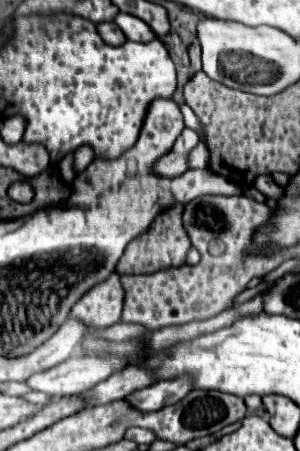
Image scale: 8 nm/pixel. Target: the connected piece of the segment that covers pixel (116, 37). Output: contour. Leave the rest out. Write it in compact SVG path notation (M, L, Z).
M102 22L102 24L98 24L98 32L100 32L100 36L104 38L106 44L124 44L126 42L124 32L114 22Z

